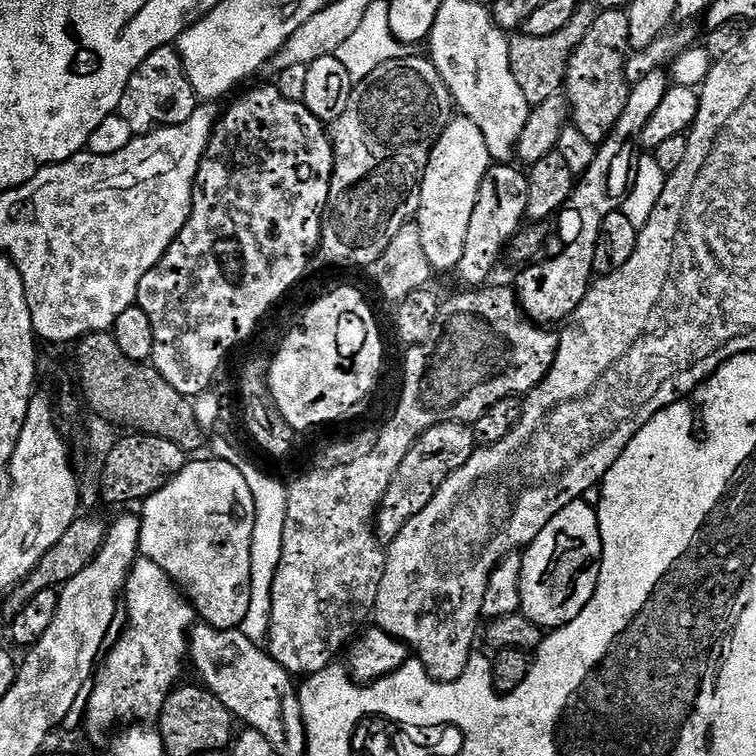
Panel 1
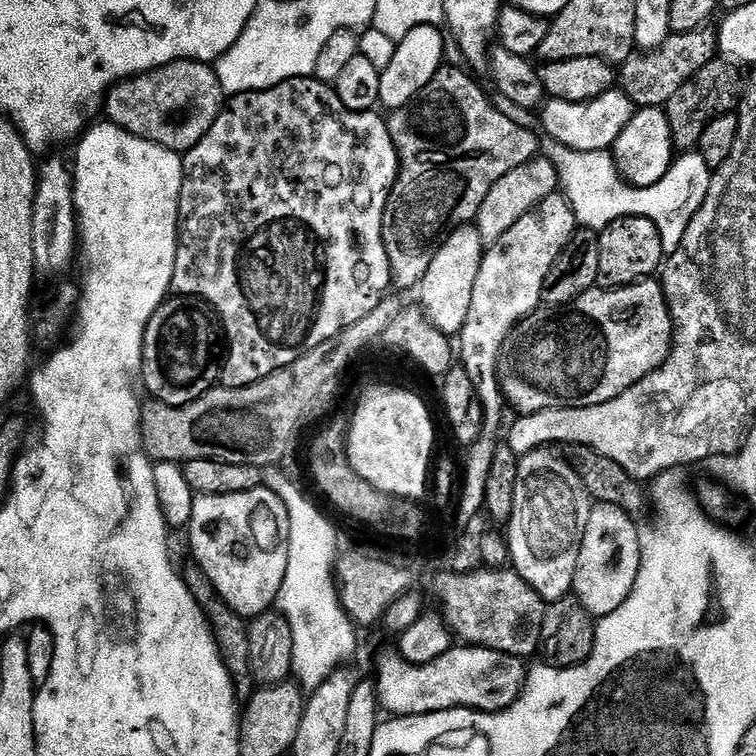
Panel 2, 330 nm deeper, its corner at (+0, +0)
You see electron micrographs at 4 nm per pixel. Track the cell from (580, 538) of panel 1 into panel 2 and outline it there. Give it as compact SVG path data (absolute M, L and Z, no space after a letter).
M593 503L590 522L578 550L578 564L574 570L572 592L574 599L589 616L599 618L614 614L626 600L638 576L640 565L640 528L626 510L609 504Z

